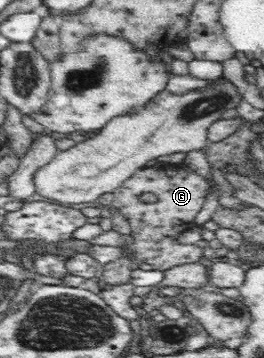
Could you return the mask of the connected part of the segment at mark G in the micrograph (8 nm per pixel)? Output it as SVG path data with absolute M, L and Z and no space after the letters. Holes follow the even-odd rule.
M171 165L162 169L146 166L139 169L114 192L111 207L116 208L131 227L132 251L136 262L152 264L154 270L167 271L179 264L194 263L203 256L203 244L181 244L175 234L185 232L205 204L205 196L214 181L201 177L192 169ZM145 196L157 196L156 202L145 202Z

